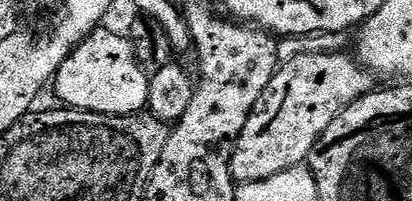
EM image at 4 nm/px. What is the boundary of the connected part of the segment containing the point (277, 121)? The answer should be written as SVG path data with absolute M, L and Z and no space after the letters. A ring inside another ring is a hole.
M312 51L309 55L294 56L285 67L283 64L277 70L270 85L254 105L242 133L236 138L231 150L230 169L237 184L262 181L291 167L301 166L314 149L320 134L330 125L330 121L334 121L334 117L342 114L351 103L374 90L373 76L365 71L351 54L348 55L339 55L336 51Z

